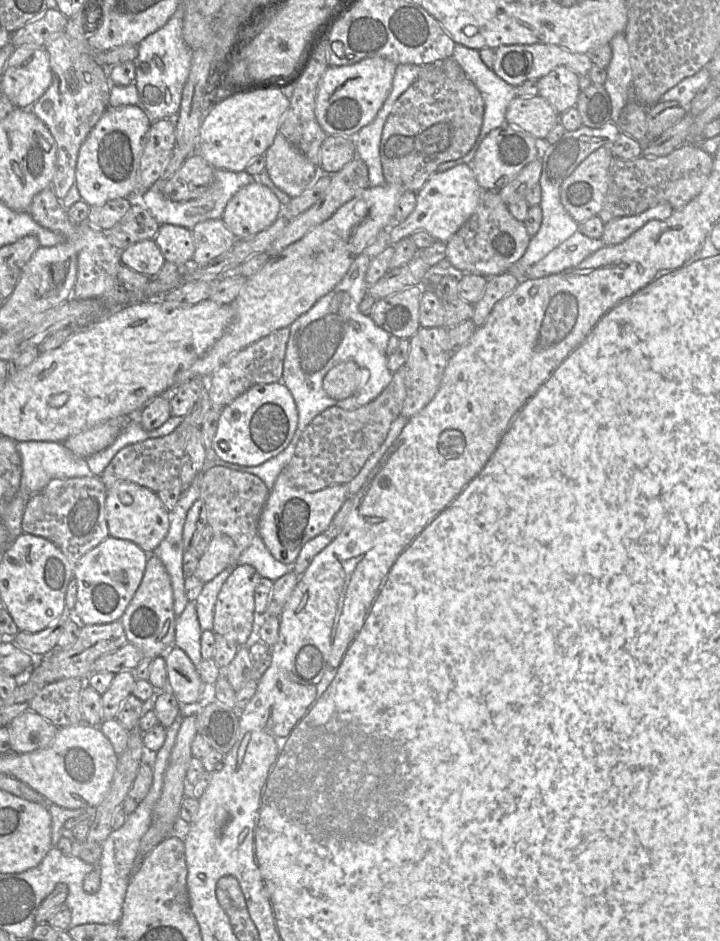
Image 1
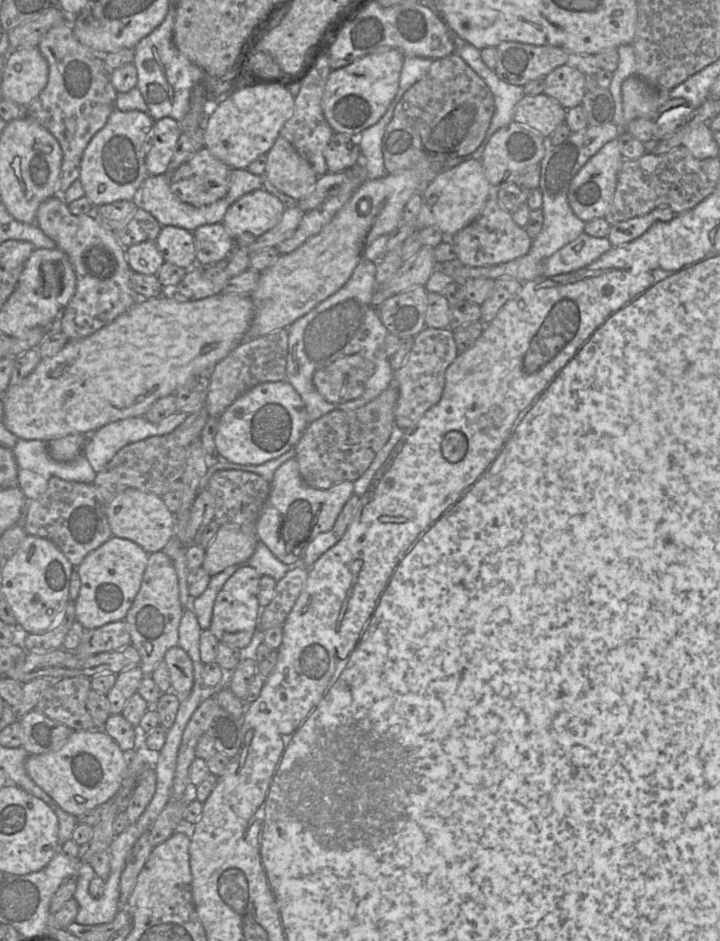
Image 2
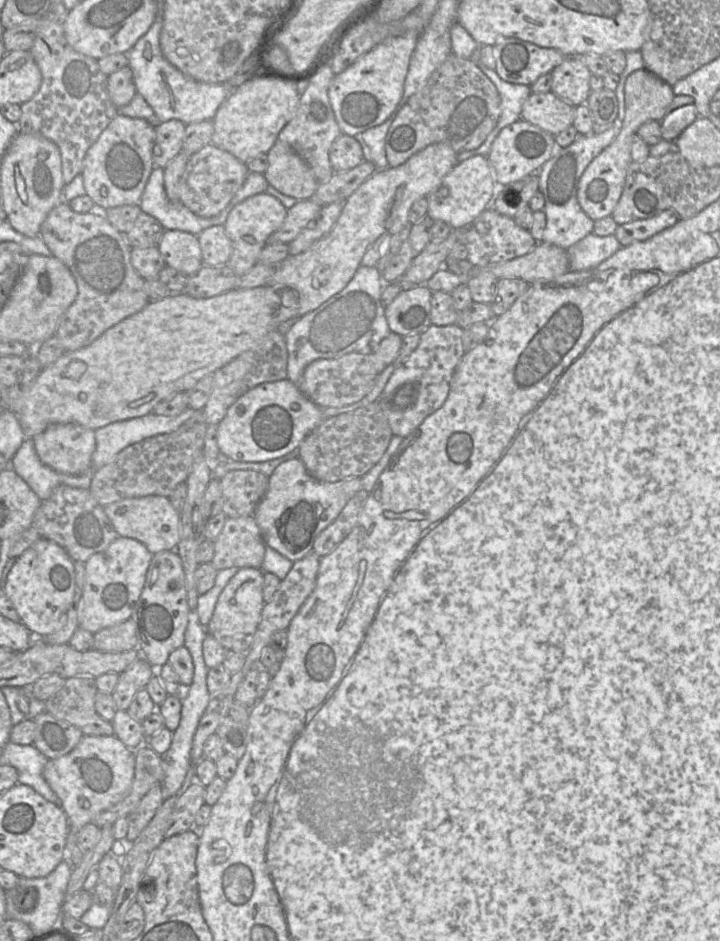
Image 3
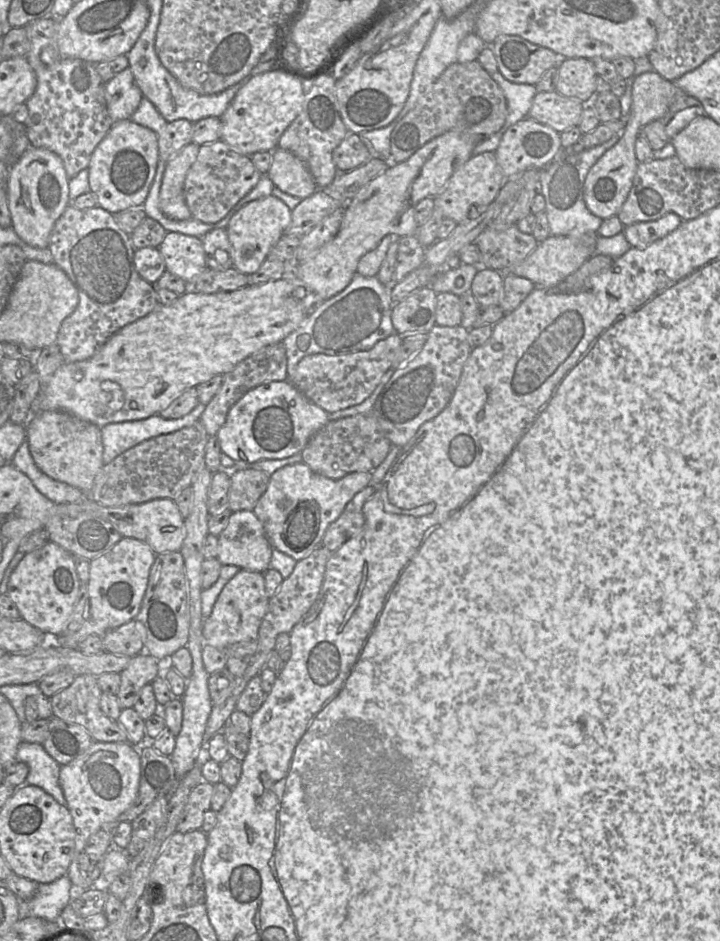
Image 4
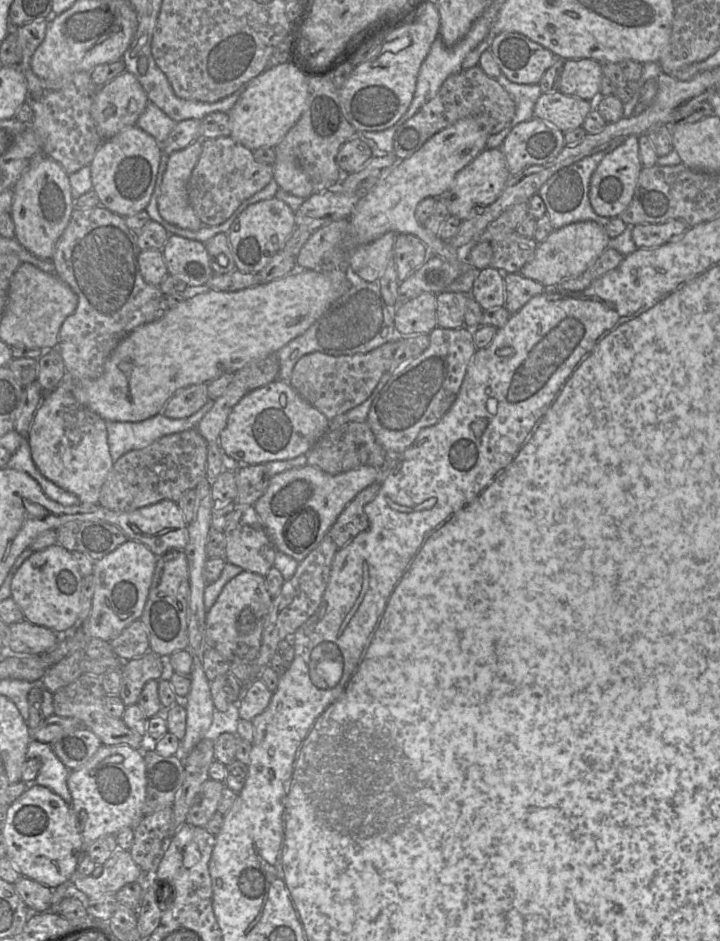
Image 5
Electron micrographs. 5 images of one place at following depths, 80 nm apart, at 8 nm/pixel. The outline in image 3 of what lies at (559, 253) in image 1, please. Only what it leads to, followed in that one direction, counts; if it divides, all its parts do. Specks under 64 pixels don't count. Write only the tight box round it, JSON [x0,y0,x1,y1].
[566,233,622,271]

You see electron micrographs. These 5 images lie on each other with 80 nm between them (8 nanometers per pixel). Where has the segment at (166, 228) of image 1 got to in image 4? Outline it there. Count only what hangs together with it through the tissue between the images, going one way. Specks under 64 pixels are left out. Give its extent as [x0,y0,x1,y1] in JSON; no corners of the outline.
[158,232,208,282]

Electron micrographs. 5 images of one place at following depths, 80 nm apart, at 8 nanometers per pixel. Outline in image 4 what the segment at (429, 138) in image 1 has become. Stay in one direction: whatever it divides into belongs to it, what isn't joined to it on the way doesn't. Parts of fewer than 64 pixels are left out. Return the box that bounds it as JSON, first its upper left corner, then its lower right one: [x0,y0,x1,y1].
[390,59,507,163]

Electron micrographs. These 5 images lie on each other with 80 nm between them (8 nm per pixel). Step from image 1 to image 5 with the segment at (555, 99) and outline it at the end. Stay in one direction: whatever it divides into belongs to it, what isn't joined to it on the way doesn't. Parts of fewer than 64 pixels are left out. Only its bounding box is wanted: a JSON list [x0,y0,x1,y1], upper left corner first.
[559,58,602,102]

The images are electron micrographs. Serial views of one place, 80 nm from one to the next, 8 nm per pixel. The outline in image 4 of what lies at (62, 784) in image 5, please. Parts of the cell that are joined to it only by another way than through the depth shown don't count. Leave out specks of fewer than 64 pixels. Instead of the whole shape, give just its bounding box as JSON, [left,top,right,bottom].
[16,742,67,807]

